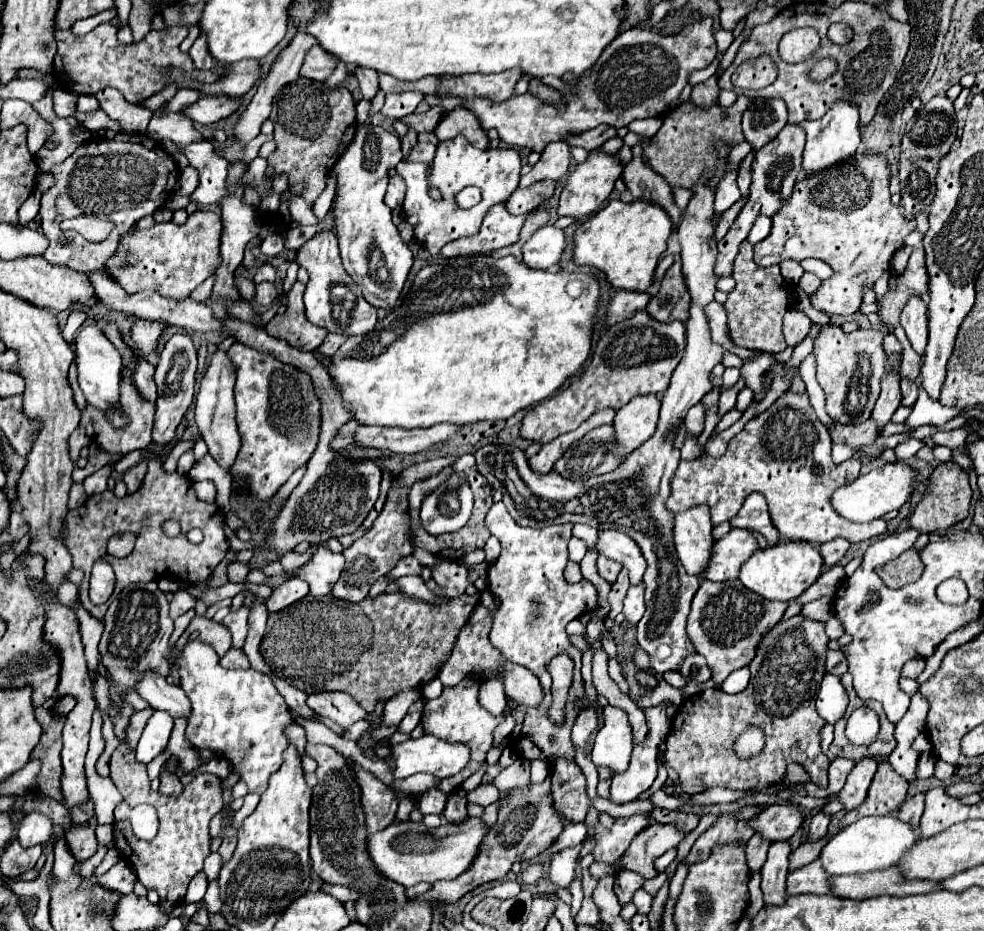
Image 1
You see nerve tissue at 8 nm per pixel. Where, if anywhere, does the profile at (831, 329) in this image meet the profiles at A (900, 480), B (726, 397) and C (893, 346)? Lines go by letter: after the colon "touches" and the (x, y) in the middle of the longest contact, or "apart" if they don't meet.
A: apart
B: apart
C: touches (882, 346)

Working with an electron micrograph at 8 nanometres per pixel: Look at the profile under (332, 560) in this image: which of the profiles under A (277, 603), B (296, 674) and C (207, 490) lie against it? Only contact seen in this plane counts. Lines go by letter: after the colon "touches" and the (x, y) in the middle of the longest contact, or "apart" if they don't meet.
A: touches (306, 583)
B: touches (317, 597)
C: apart

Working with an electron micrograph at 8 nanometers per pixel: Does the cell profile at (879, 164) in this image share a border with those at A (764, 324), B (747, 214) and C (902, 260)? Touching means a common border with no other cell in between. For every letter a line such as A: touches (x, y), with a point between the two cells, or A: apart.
A: touches (756, 262)
B: touches (789, 195)
C: touches (893, 256)

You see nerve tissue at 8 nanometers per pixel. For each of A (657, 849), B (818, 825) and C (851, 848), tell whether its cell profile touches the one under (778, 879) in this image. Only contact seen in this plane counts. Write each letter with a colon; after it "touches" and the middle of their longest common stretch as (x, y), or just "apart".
A: apart
B: apart
C: apart

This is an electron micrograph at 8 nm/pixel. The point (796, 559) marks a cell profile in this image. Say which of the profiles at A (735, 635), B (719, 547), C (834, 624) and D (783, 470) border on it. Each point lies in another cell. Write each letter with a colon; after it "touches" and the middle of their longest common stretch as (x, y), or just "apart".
A: touches (758, 593)
B: touches (745, 561)
C: apart
D: touches (803, 540)

